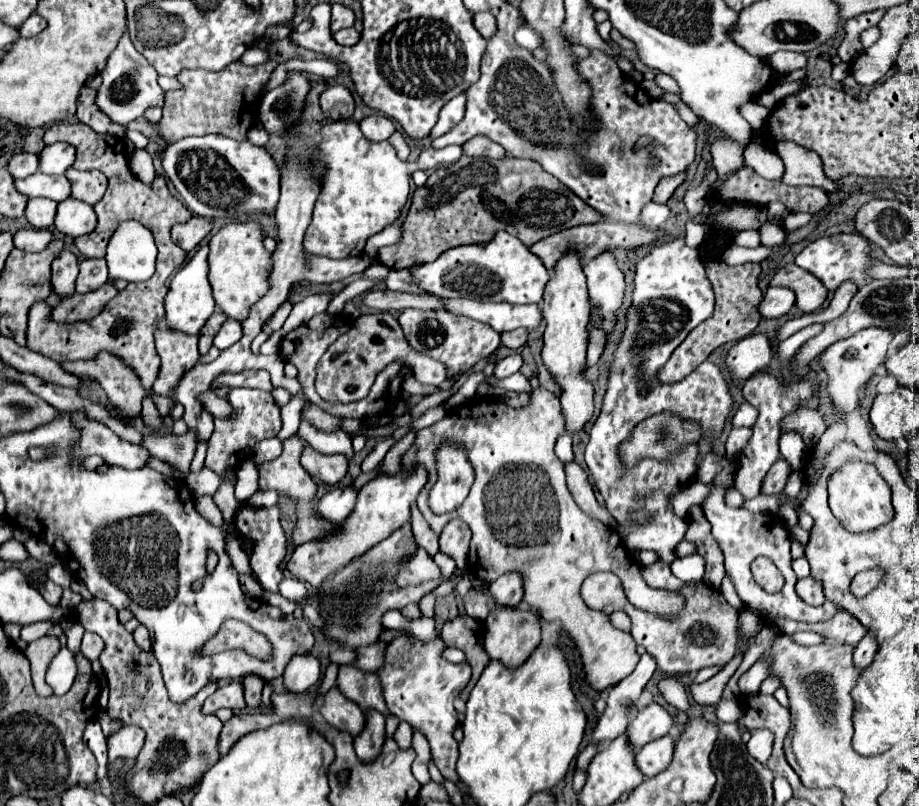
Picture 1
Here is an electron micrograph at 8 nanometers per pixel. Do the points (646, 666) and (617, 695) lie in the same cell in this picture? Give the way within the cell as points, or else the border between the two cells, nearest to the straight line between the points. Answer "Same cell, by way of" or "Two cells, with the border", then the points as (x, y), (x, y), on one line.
Same cell, by way of (634, 684)

